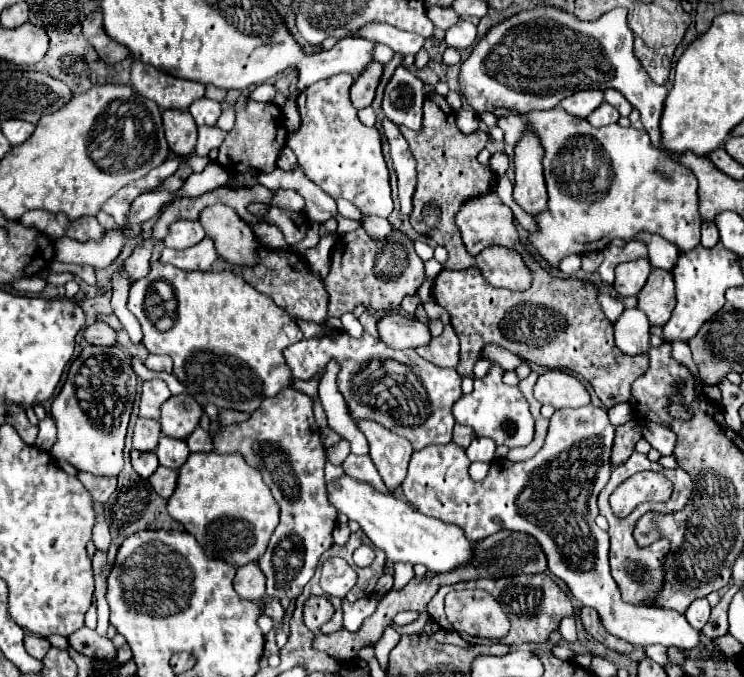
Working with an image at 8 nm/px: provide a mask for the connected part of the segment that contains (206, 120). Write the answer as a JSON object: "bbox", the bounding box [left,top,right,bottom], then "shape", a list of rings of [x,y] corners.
{"bbox":[189,97,221,125],"shape":[[[203,97],[189,107],[189,113],[193,115],[197,125],[215,125],[221,115],[221,105],[217,101]]]}

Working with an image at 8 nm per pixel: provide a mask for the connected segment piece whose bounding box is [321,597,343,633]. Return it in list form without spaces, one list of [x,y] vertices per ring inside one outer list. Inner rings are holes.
[[[327,597],[333,605],[335,605],[335,615],[331,617],[331,621],[327,621],[325,625],[321,625],[321,633],[333,633],[333,631],[339,631],[343,627],[343,611],[341,611],[341,599],[337,597]]]

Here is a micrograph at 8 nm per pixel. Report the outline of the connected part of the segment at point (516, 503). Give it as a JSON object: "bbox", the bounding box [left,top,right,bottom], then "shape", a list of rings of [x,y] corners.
{"bbox":[401,405,701,651],"shape":[[[585,405],[577,409],[565,407],[553,413],[545,445],[529,461],[511,463],[509,459],[495,459],[489,475],[483,481],[473,481],[469,477],[471,462],[463,447],[455,443],[427,445],[411,455],[409,473],[401,487],[403,487],[405,499],[417,511],[461,527],[469,541],[481,541],[483,537],[493,535],[499,529],[533,535],[547,555],[549,571],[567,583],[571,595],[579,603],[593,607],[599,613],[605,629],[615,637],[625,639],[633,645],[659,643],[665,647],[675,647],[679,651],[691,651],[701,645],[701,633],[687,623],[685,615],[669,609],[655,609],[647,605],[625,603],[621,599],[615,579],[609,573],[609,535],[595,525],[595,517],[597,517],[597,495],[607,485],[611,475],[609,457],[613,447],[613,435],[615,435],[615,427],[609,423],[605,409],[599,409],[595,405]]]}

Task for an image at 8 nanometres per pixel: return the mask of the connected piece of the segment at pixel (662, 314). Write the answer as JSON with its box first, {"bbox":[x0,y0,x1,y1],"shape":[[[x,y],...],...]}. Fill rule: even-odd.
{"bbox":[637,269,675,325],"shape":[[[657,269],[651,271],[651,277],[647,279],[645,287],[637,295],[637,307],[647,315],[651,325],[665,325],[669,321],[675,307],[675,285],[669,271],[657,271]]]}

